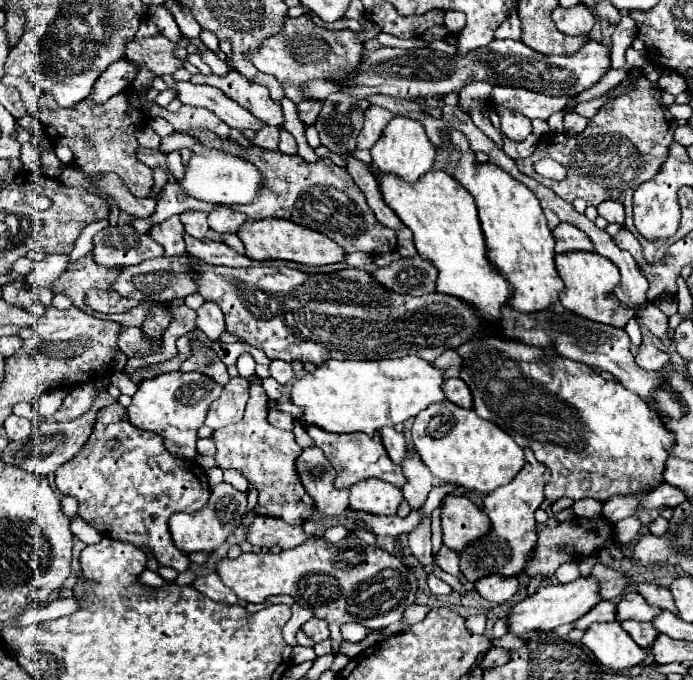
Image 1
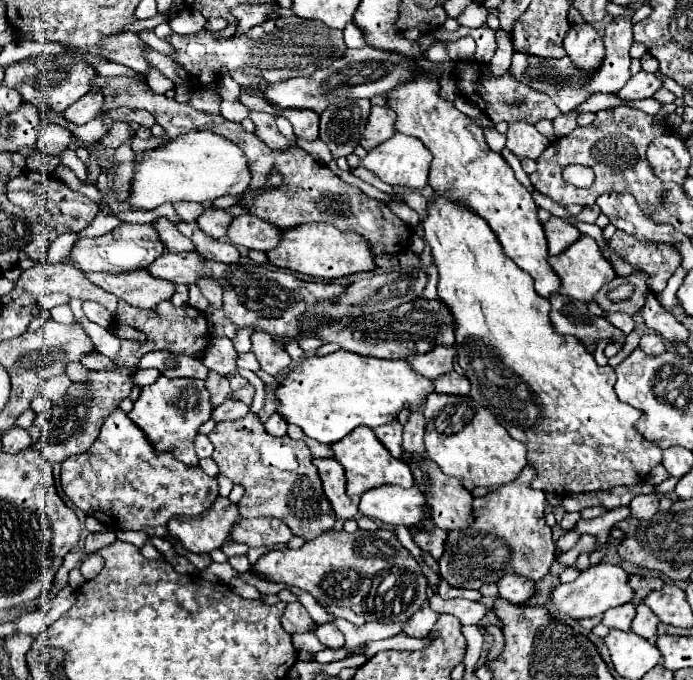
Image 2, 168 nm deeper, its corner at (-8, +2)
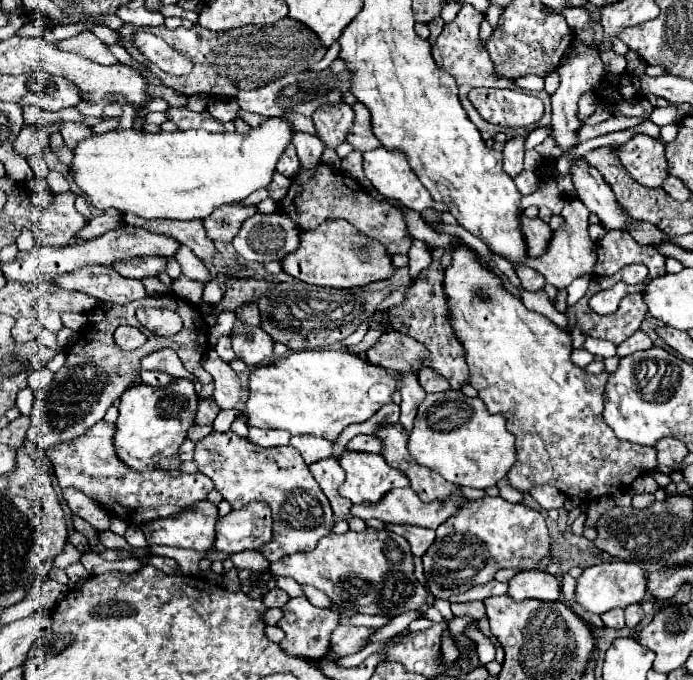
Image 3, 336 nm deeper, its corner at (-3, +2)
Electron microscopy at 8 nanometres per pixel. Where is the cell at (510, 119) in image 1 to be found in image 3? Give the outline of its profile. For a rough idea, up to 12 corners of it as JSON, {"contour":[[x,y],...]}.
{"contour":[[525,138],[505,144],[503,170],[515,178],[523,172]]}

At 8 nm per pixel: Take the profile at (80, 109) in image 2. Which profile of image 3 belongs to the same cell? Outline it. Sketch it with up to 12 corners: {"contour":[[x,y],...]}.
{"contour":[[61,122],[45,128],[25,126],[13,142],[13,152],[29,158],[49,148],[51,132]]}

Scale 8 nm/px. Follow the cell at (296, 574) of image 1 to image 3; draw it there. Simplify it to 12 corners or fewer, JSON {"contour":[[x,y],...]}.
{"contour":[[331,532],[271,574],[361,614],[427,604],[407,540]]}

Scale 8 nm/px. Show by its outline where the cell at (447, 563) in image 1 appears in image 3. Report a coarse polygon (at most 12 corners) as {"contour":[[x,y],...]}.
{"contour":[[385,524],[401,534],[413,550],[423,556],[435,532],[407,524]]}

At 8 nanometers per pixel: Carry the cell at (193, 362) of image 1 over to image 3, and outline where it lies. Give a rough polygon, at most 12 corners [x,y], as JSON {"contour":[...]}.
{"contour":[[213,398],[199,402],[195,424],[211,426],[221,408]]}

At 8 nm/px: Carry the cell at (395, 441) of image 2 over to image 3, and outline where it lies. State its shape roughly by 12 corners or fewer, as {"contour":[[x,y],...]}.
{"contour":[[359,434],[349,440],[351,452],[379,452],[381,442],[375,436]]}

